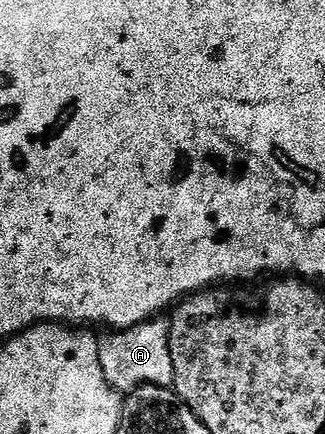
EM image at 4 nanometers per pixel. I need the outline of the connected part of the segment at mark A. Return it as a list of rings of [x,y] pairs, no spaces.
[[[166,317],[150,318],[148,322],[137,324],[128,330],[107,332],[99,338],[99,355],[101,356],[101,372],[105,372],[105,380],[120,395],[126,396],[131,391],[142,386],[170,386],[174,387],[175,373],[173,372],[173,352],[169,350],[169,332],[171,323]]]

